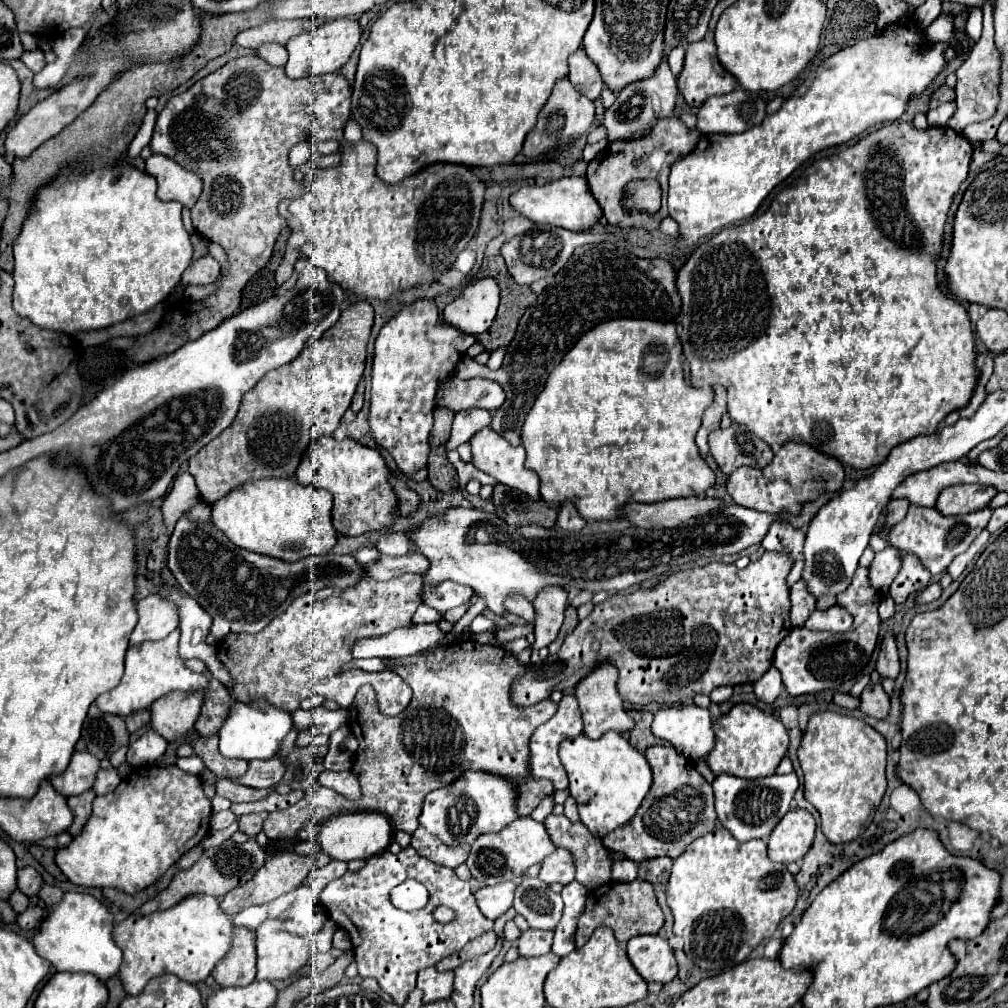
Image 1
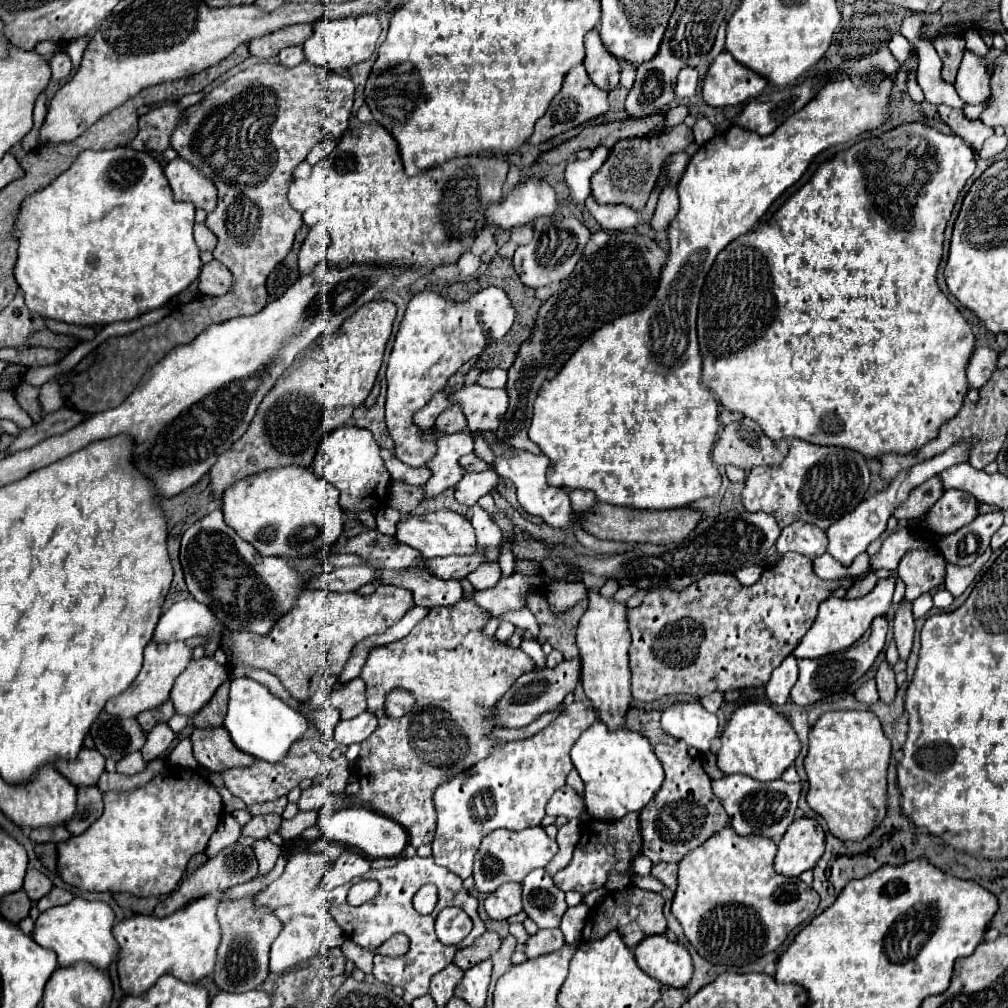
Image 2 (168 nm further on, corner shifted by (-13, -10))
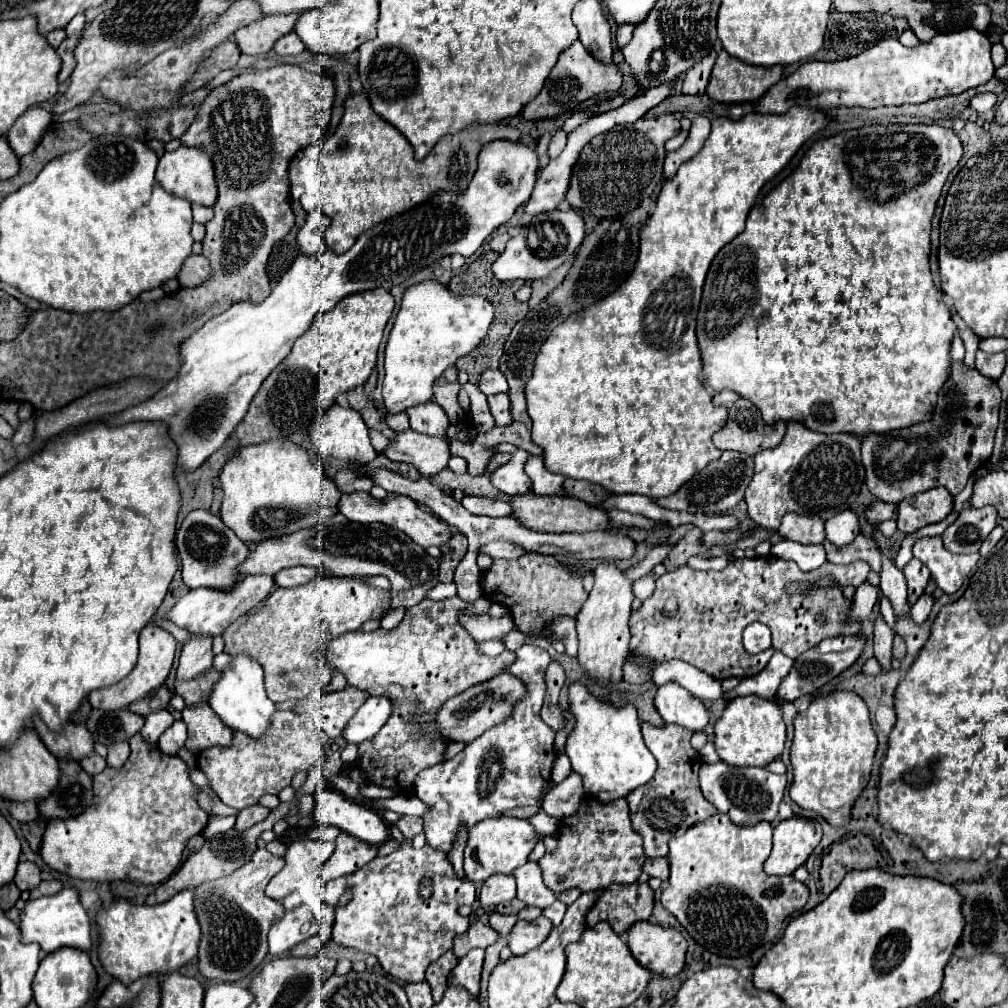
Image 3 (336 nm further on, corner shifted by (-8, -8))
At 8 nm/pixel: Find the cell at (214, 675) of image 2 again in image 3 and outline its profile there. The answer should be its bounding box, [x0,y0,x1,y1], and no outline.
[177,636,213,680]

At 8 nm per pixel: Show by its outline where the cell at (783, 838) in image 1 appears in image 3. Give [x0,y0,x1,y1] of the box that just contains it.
[765,816,821,876]

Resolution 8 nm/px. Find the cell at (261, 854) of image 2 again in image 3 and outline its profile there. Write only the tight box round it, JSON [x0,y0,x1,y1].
[195,848,285,982]

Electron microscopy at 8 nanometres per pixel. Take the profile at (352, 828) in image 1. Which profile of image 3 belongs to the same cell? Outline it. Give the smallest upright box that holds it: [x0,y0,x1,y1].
[313,786,389,846]

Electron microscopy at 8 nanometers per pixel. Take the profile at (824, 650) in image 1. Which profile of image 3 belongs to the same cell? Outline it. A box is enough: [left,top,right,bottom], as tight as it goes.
[777,634,865,700]

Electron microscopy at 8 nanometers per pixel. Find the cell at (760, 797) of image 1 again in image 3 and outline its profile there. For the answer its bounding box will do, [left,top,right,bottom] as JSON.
[699,762,787,826]

